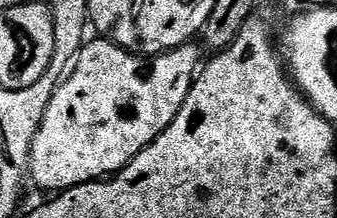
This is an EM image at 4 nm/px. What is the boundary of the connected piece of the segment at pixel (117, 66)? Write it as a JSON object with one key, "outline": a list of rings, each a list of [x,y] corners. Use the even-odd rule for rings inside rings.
{"outline":[[[95,38],[92,44],[91,41],[84,43],[69,75],[55,89],[31,143],[30,183],[51,192],[47,194],[58,194],[73,186],[92,184],[94,180],[110,178],[120,172],[171,125],[173,118],[177,118],[200,71],[199,52],[198,43],[188,42],[180,48],[148,58],[127,52],[106,38]]]}

